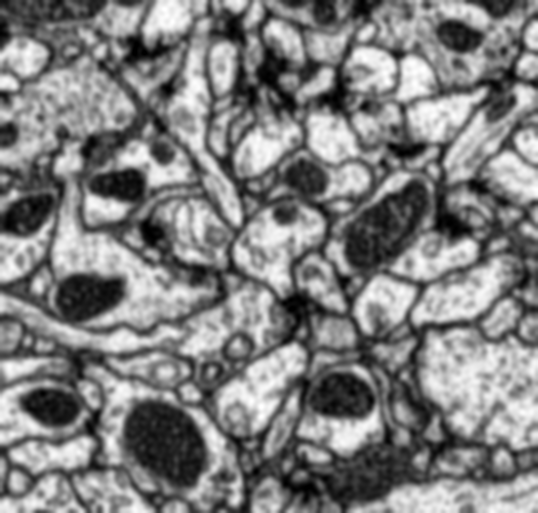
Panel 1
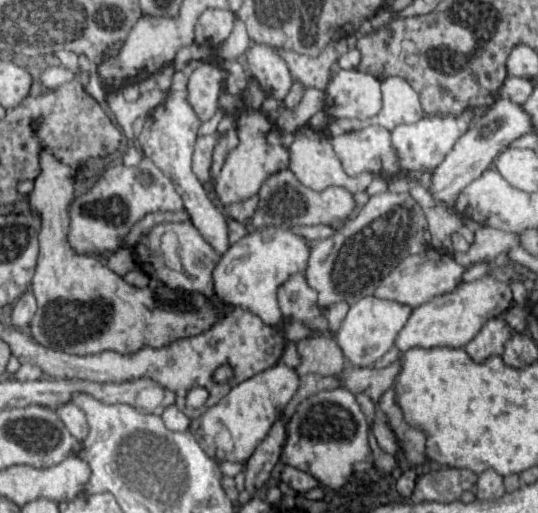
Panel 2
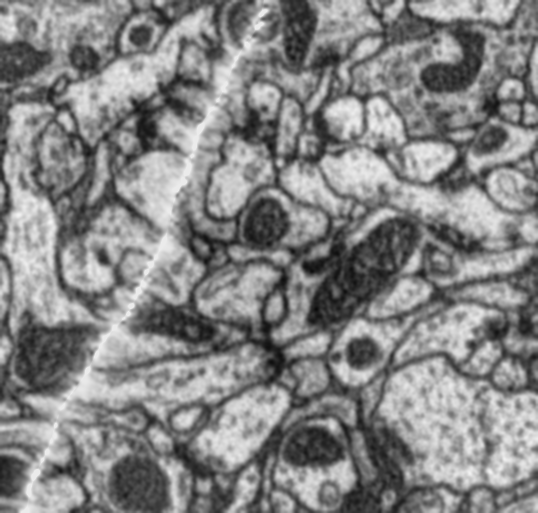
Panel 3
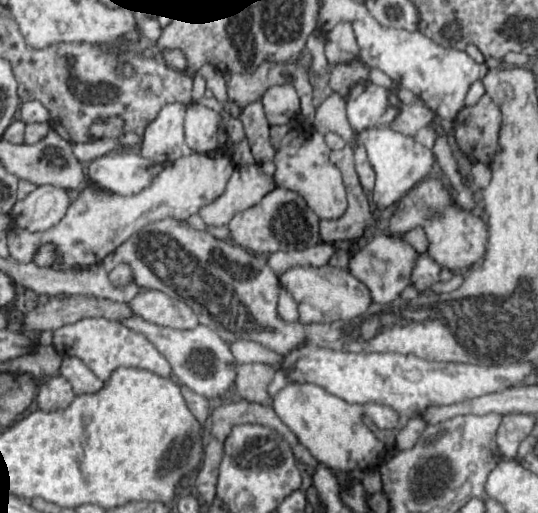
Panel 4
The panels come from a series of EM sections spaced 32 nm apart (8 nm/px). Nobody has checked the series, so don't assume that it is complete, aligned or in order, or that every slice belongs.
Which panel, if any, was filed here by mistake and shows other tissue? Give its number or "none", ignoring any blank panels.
none

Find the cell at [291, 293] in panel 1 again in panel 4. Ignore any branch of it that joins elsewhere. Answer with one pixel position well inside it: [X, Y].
[323, 295]

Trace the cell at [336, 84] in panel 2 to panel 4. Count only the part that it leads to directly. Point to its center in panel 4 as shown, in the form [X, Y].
[201, 124]

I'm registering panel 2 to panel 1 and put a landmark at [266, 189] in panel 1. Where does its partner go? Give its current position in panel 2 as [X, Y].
[251, 215]

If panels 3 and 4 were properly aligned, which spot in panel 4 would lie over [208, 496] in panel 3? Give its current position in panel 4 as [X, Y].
[364, 495]

